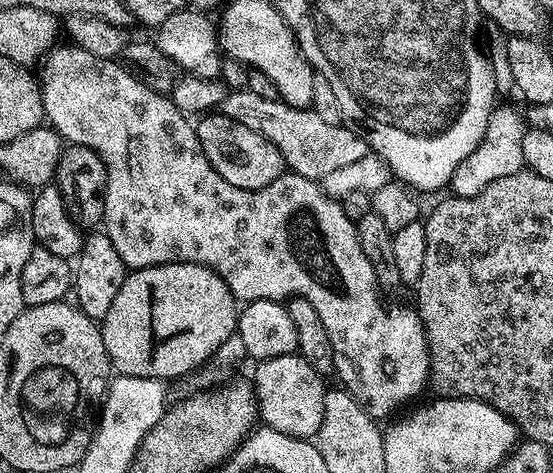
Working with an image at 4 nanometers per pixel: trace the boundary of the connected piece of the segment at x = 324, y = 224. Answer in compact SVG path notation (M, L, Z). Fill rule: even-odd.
M64 45L56 51L46 62L49 72L43 75L41 96L45 106L45 118L48 126L52 127L66 144L77 144L94 150L106 166L107 183L105 191L105 213L103 231L111 237L111 245L115 245L115 253L123 257L126 268L136 269L139 267L158 267L164 263L198 263L216 271L219 277L231 289L231 293L238 301L254 303L260 299L276 299L288 301L294 299L306 299L315 305L315 313L319 313L319 321L323 321L323 329L327 329L327 337L331 341L333 350L333 370L336 378L341 378L344 390L353 396L359 406L365 408L365 412L372 419L384 420L384 415L392 416L400 403L413 399L421 390L426 390L428 378L428 351L425 345L424 331L421 328L421 318L416 310L397 311L394 315L388 315L385 307L381 304L377 278L371 269L371 263L367 257L363 257L363 249L359 249L359 237L357 236L357 224L348 219L344 213L342 204L338 200L330 199L321 190L320 182L308 179L302 175L282 173L271 185L267 185L258 191L248 191L232 187L207 161L207 153L199 145L196 126L191 122L190 116L181 111L173 104L168 94L157 91L150 86L144 78L132 75L134 72L128 66L120 67L117 59L100 59L95 53L87 53L83 49L72 45Z

